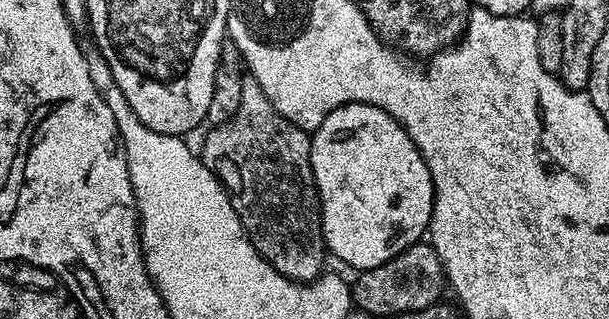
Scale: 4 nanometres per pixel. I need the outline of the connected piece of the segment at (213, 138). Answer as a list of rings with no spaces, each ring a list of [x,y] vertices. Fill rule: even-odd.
[[[249,74],[242,76],[240,110],[224,125],[209,129],[200,155],[232,202],[254,249],[284,278],[309,282],[323,275],[328,261],[322,236],[322,203],[312,174],[311,133],[281,116]]]

